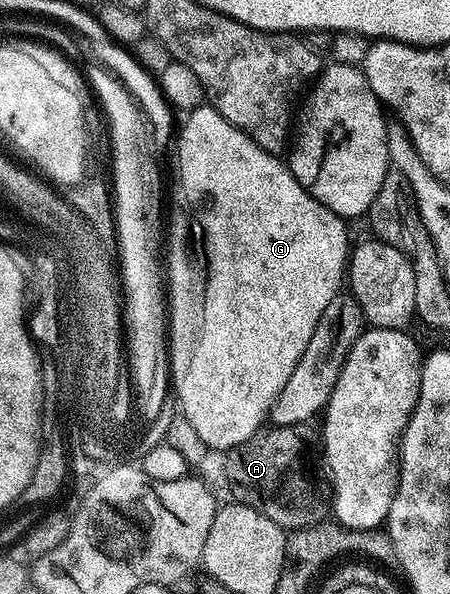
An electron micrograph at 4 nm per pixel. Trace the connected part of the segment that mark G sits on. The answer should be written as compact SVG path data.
M203 104L197 110L189 111L185 118L186 123L183 126L181 123L176 134L176 153L182 157L182 182L186 182L186 194L190 194L204 228L206 251L210 258L210 294L206 302L206 334L202 334L202 346L198 346L194 366L190 366L190 374L186 377L184 388L176 398L178 402L182 402L181 417L188 419L192 428L196 428L200 440L204 440L204 444L211 451L229 452L263 429L264 423L270 417L270 409L276 396L280 396L284 384L288 384L288 376L292 376L296 364L300 364L300 356L304 356L304 348L308 348L308 340L312 340L312 332L316 332L316 324L320 324L324 308L328 308L328 304L332 304L332 300L343 289L344 275L348 270L347 223L327 206L317 202L297 182L285 161L279 160L267 150L261 150L244 131L237 130L228 120L224 120L224 116L220 116L220 112L213 106Z

